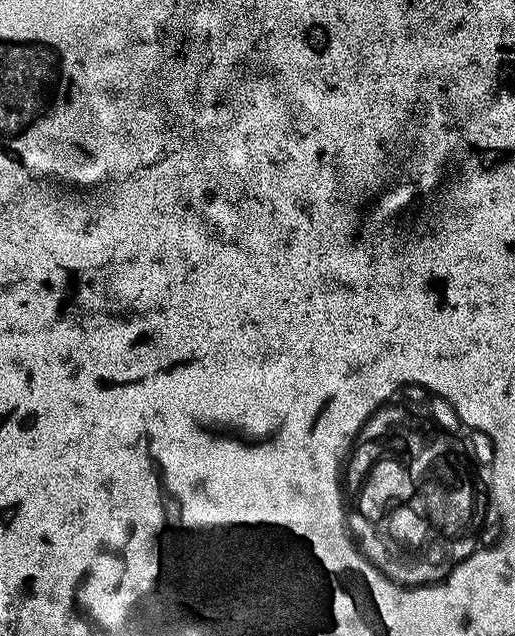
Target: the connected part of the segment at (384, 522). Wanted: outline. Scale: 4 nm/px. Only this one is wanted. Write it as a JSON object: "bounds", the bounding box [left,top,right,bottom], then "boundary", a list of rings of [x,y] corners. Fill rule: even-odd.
{"bounds":[351,508,435,588],"boundary":[[[414,508],[403,510],[403,522],[397,524],[395,510],[379,512],[379,518],[373,520],[369,516],[365,518],[351,518],[351,530],[353,538],[357,541],[357,547],[369,562],[384,576],[390,578],[395,586],[404,588],[417,587],[417,579],[423,576],[423,570],[427,566],[427,550],[423,550],[424,544],[429,544],[429,528],[435,526],[435,518],[430,517],[426,521],[421,516],[415,516]],[[413,530],[421,534],[411,534]]]}

